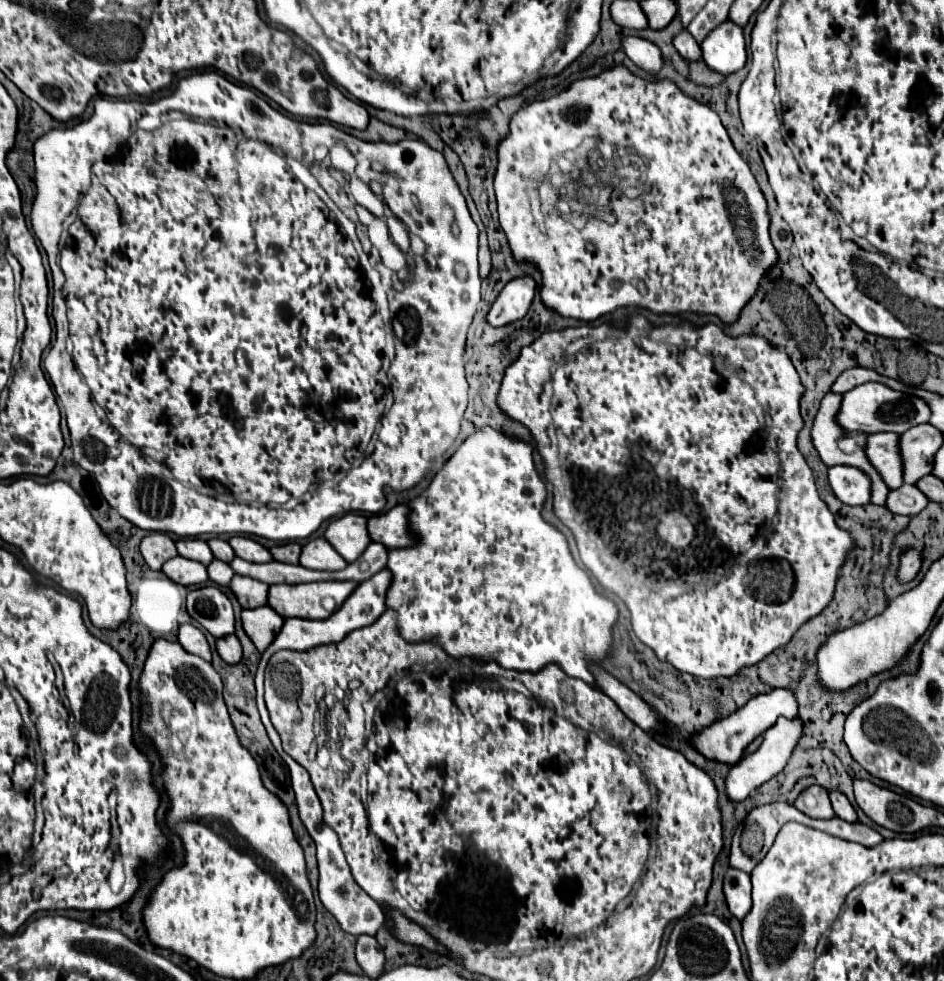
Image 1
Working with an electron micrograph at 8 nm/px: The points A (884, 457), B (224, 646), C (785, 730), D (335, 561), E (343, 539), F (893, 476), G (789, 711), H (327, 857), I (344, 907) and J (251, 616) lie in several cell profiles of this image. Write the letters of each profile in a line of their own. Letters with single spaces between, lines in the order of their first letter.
A F
B
C
D
E
G
H I
J

